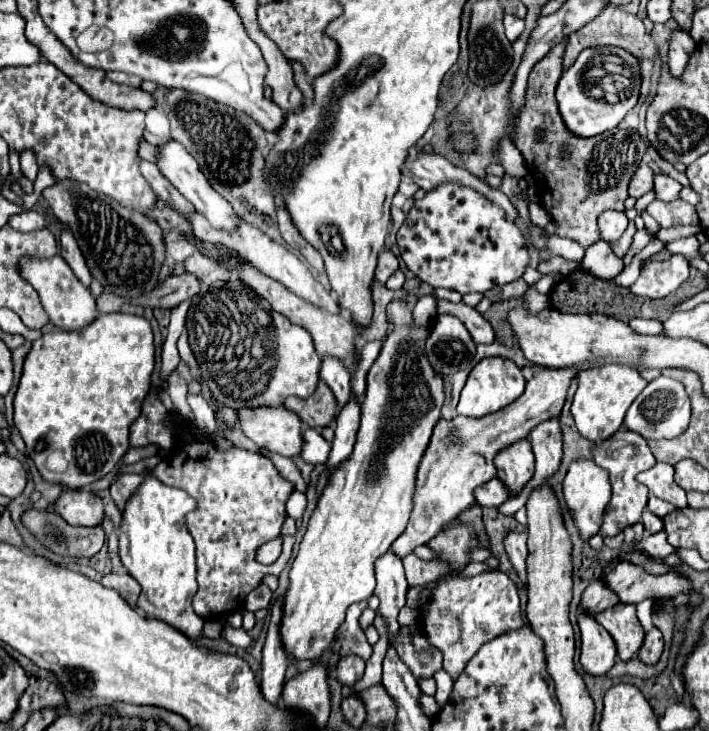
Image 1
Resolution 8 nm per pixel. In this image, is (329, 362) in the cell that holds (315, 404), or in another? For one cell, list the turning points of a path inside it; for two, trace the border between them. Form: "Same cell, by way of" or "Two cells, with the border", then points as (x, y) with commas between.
Two cells, with the border (320, 379), (326, 382), (332, 390), (337, 401), (338, 411)

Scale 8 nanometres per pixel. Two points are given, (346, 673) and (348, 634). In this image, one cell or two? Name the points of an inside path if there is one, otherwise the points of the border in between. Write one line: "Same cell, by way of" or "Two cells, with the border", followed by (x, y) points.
Two cells, with the border (341, 658), (346, 658), (350, 655), (357, 655), (358, 657), (361, 657), (365, 660)

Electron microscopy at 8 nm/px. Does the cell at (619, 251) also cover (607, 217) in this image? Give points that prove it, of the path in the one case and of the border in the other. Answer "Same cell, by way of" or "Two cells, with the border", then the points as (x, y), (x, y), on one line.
Two cells, with the border (610, 244), (611, 242), (618, 240), (622, 236), (622, 233), (624, 233), (624, 231), (627, 229), (629, 221)

